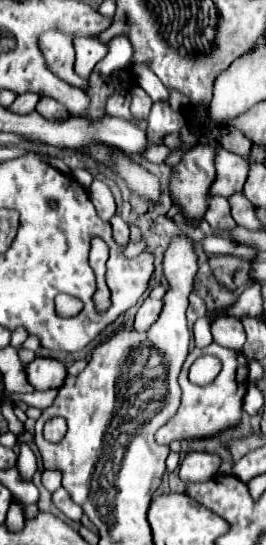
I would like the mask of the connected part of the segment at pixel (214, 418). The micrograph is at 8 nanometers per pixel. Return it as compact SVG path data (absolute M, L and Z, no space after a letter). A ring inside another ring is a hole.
M210 344L206 348L194 348L186 362L184 368L180 372L180 388L182 388L182 406L178 410L178 414L174 416L174 420L166 422L158 432L156 432L156 442L158 444L170 444L172 440L182 440L182 438L204 438L204 436L212 436L228 426L234 426L240 422L240 412L242 412L242 396L246 394L246 378L248 378L248 360L242 356L242 352L236 350L226 350L218 344ZM204 354L212 354L216 358L222 360L222 372L220 376L208 384L208 386L194 386L188 380L188 368L192 366L192 362Z

